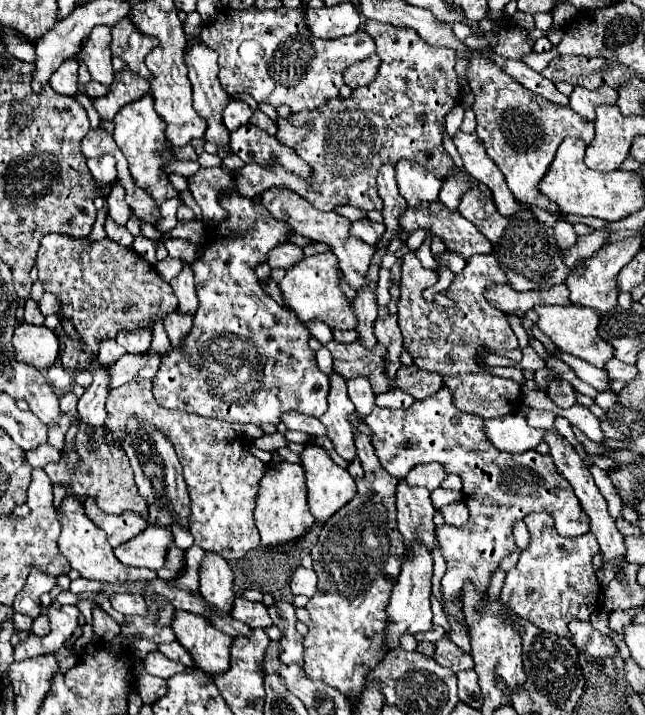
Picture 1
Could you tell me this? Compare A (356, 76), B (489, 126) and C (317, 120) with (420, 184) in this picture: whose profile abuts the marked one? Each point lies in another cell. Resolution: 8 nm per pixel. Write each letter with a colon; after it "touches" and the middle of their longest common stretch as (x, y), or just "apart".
A: apart
B: apart
C: touches (422, 166)

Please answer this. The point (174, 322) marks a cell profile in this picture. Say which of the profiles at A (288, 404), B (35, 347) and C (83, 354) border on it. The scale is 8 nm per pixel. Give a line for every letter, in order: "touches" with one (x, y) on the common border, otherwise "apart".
A: touches (189, 330)
B: apart
C: touches (169, 314)

